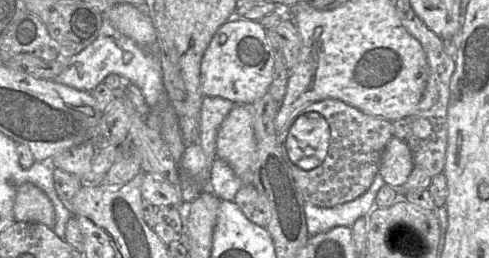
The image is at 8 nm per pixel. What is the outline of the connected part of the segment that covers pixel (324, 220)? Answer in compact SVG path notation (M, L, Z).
M377 173L369 189L352 201L333 207L319 207L305 201L304 212L309 236L338 226L351 227L358 218L368 216L375 207L376 195L384 184L383 178Z

